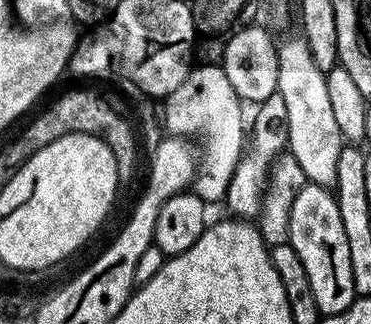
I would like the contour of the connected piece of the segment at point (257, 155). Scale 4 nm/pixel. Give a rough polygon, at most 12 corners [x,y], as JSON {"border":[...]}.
{"border":[[286,99],[257,104],[228,184],[240,219],[261,212],[268,172],[288,148]]}

